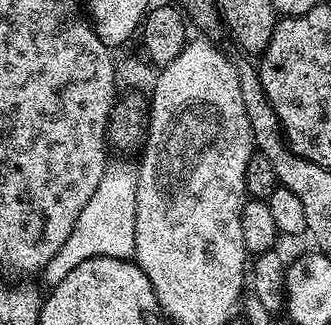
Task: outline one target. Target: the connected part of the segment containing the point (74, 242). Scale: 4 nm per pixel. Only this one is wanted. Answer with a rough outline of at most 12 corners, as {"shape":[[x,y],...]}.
{"shape":[[109,163],[62,248],[54,289],[94,258],[131,259],[138,172]]}

